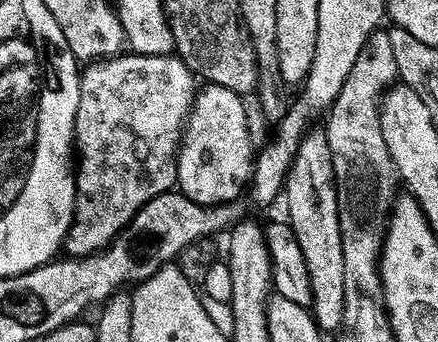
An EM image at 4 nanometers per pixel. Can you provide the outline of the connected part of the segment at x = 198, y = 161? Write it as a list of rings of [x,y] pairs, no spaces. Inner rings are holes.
[[[207,84],[206,93],[195,94],[190,115],[183,126],[182,140],[179,142],[176,182],[179,192],[201,205],[220,205],[235,202],[253,170],[254,150],[248,129],[245,101],[241,94],[230,88]]]

